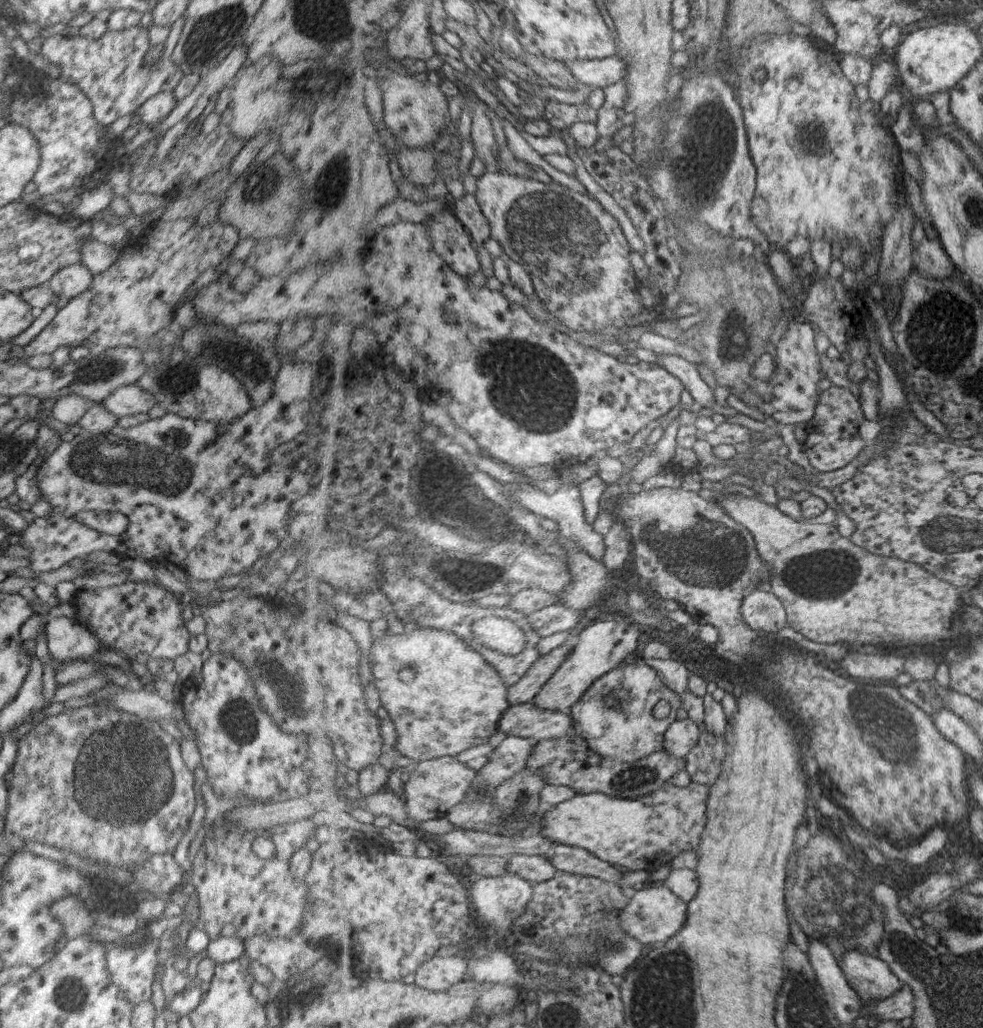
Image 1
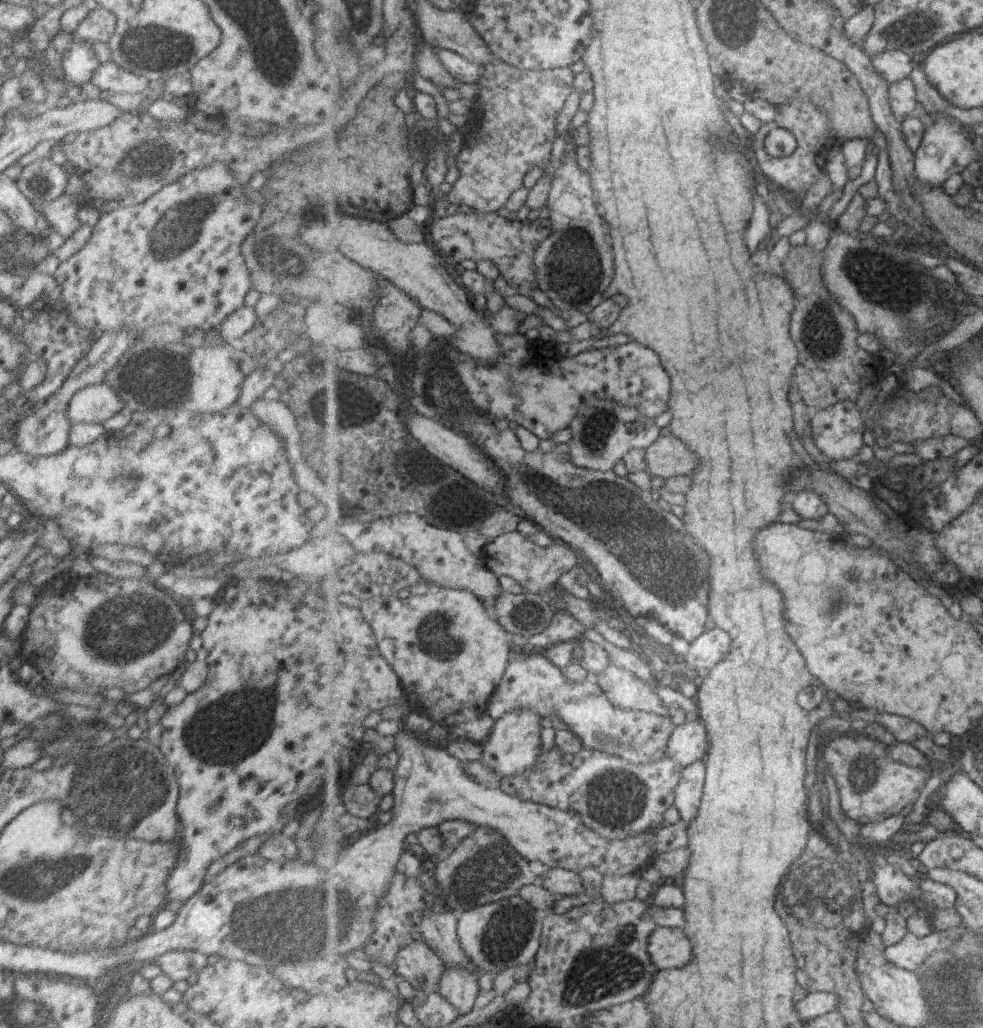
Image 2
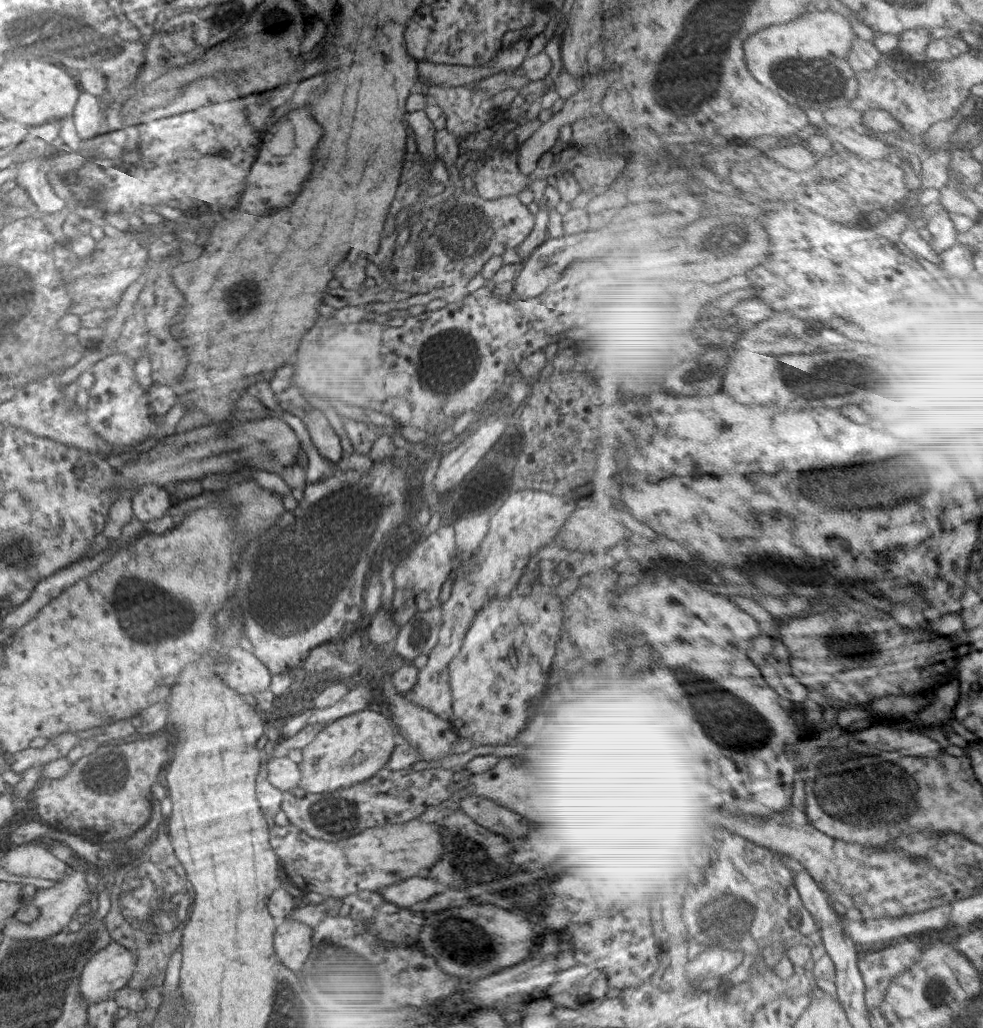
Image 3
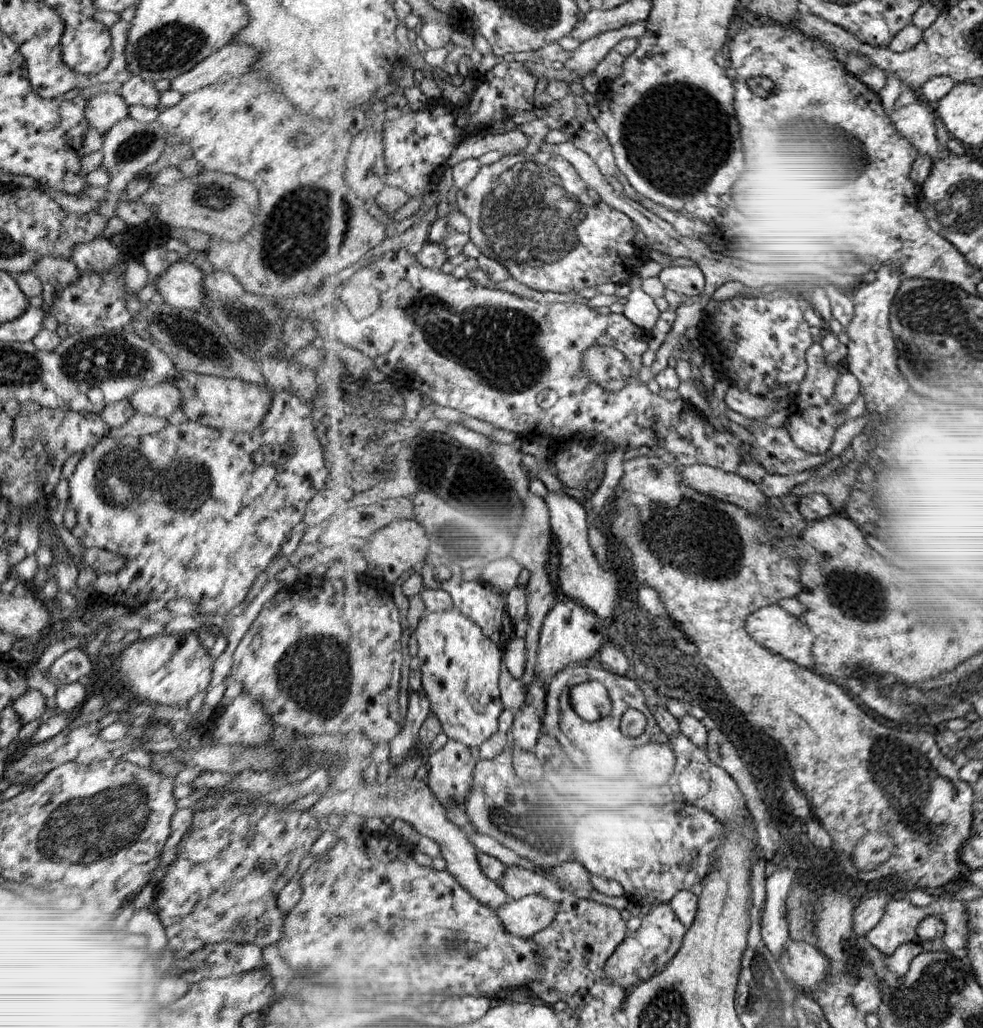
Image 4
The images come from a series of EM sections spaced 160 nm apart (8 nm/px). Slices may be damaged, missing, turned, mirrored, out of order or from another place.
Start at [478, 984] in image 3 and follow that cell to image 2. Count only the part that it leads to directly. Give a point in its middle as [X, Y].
[440, 930]

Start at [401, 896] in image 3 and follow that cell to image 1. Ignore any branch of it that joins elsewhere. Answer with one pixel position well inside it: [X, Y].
[538, 870]

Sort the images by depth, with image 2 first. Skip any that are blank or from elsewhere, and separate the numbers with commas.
2, 3, 1, 4

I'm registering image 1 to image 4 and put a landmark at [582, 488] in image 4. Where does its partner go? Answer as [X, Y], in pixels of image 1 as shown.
[614, 521]

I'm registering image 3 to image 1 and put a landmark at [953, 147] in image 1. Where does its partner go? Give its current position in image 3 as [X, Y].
[0, 166]

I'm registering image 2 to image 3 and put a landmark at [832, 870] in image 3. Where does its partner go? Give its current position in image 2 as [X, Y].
[137, 884]

